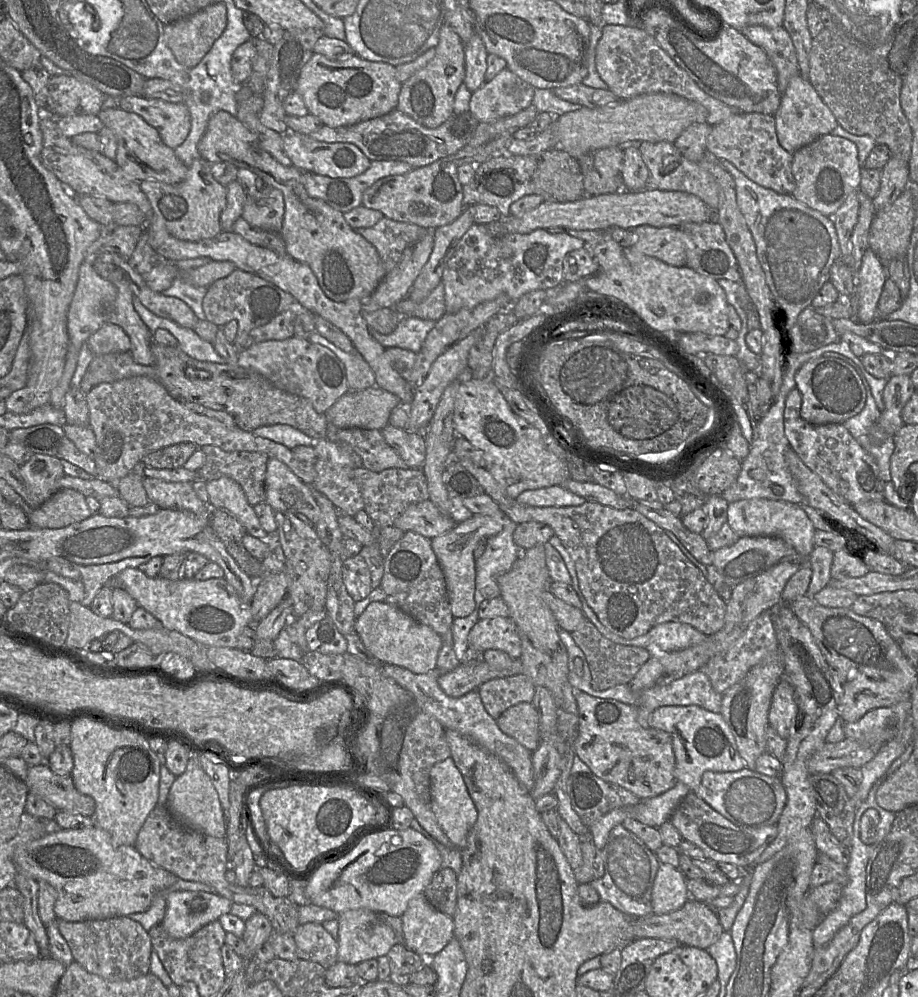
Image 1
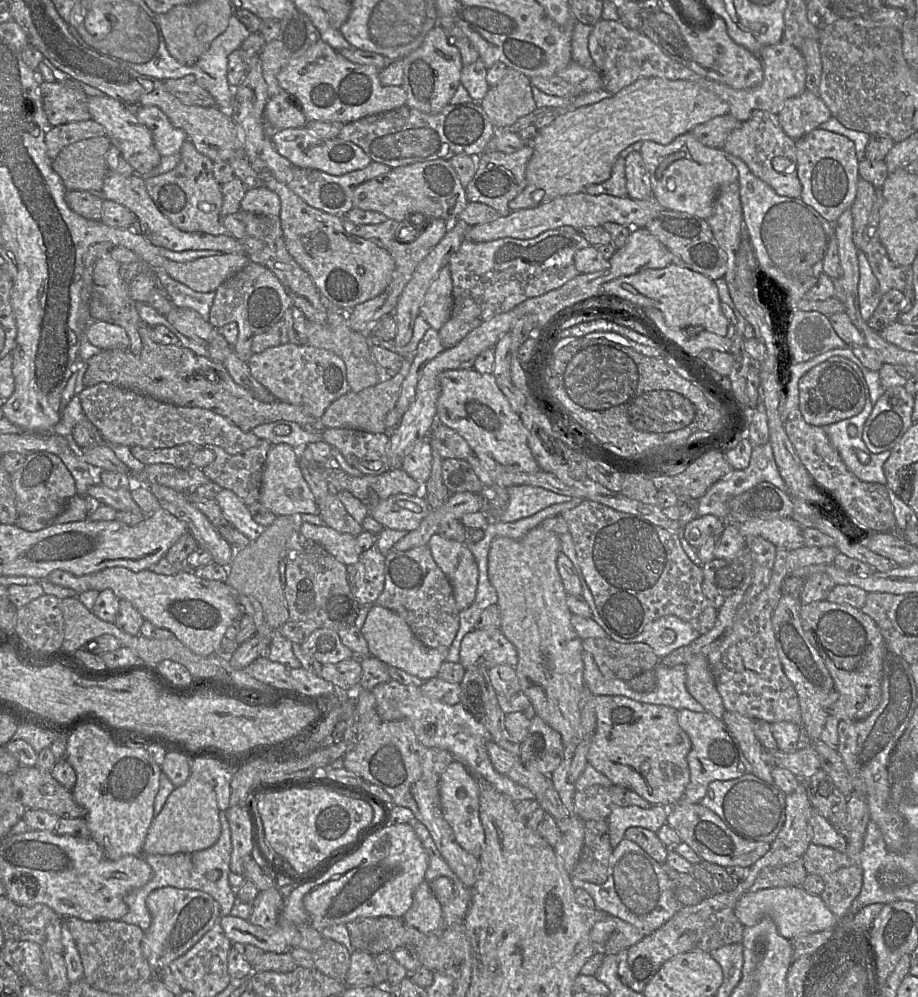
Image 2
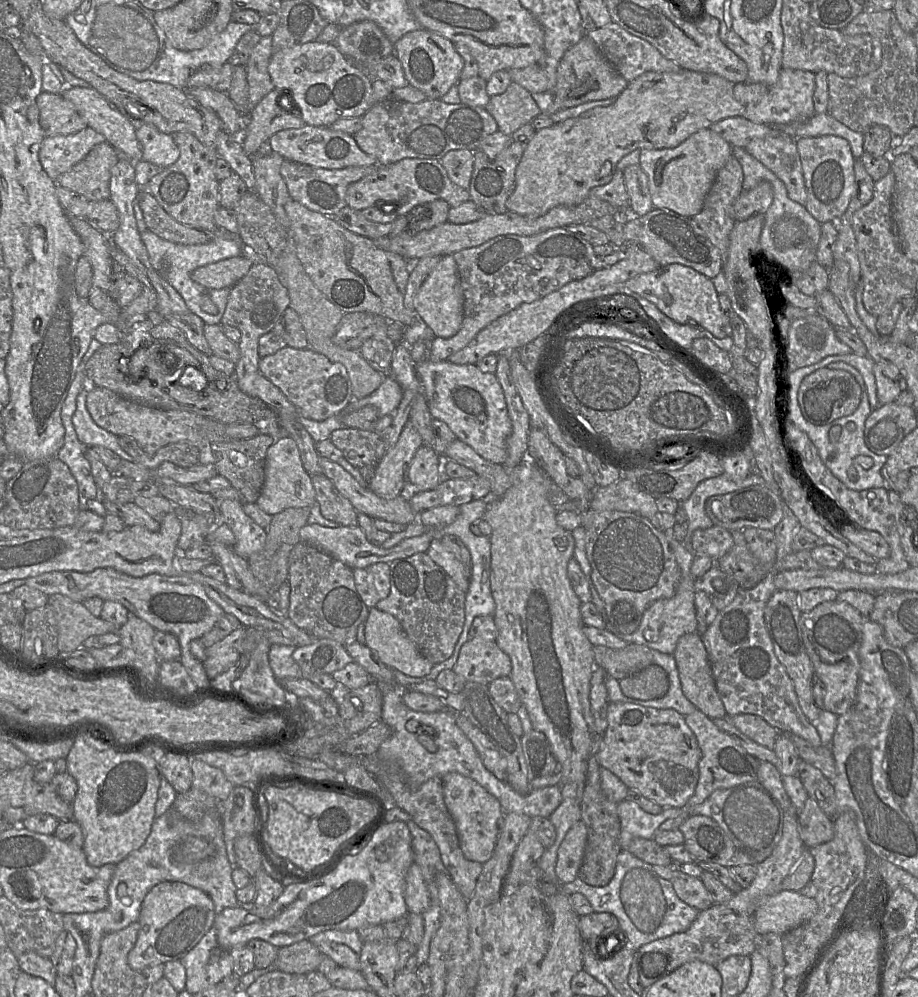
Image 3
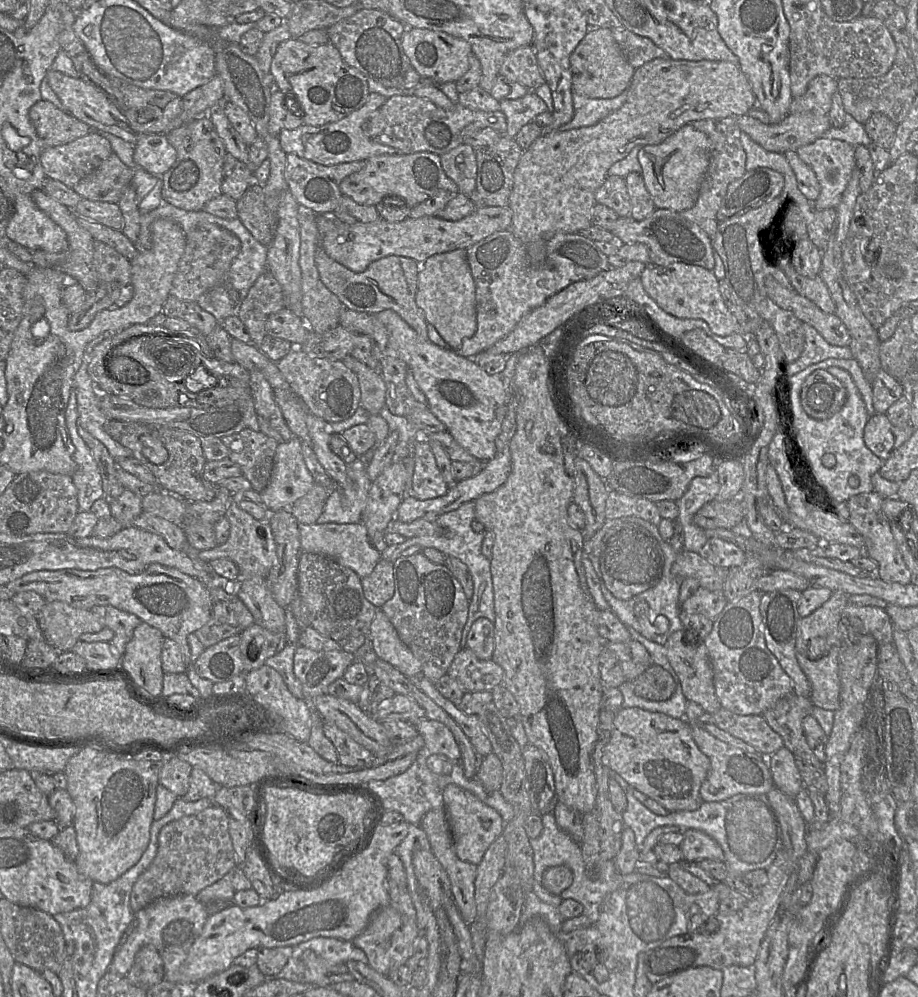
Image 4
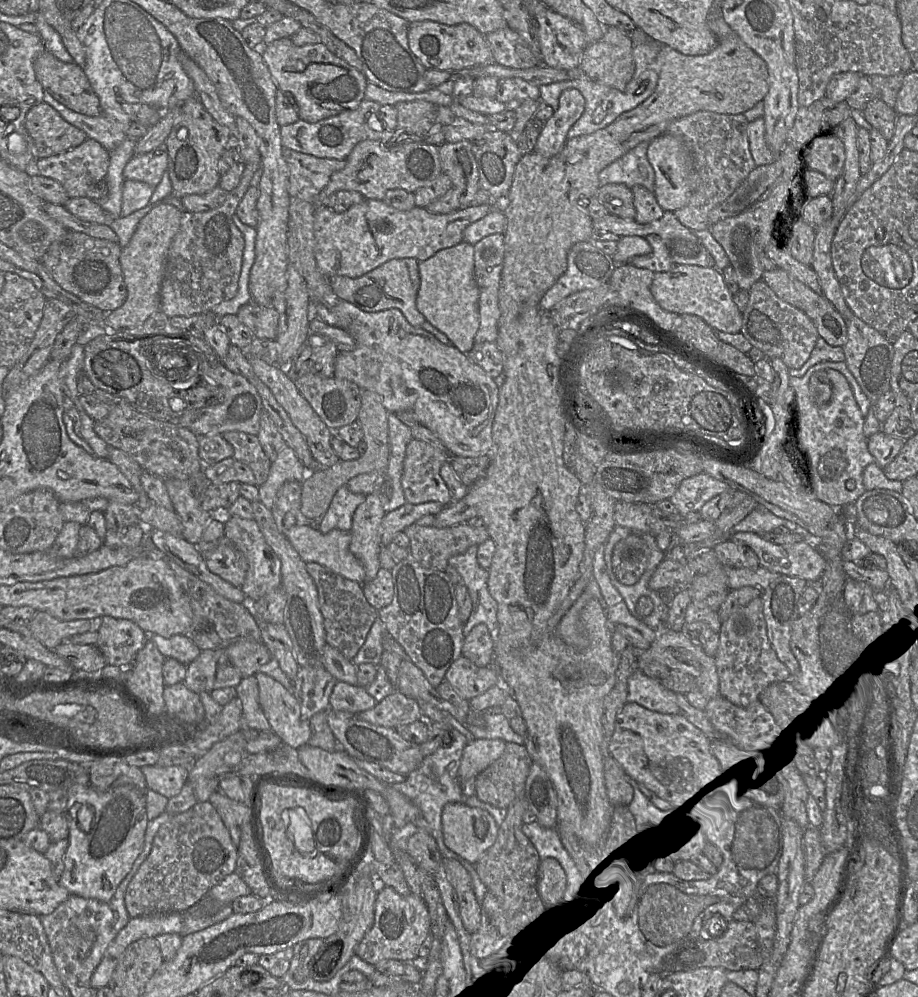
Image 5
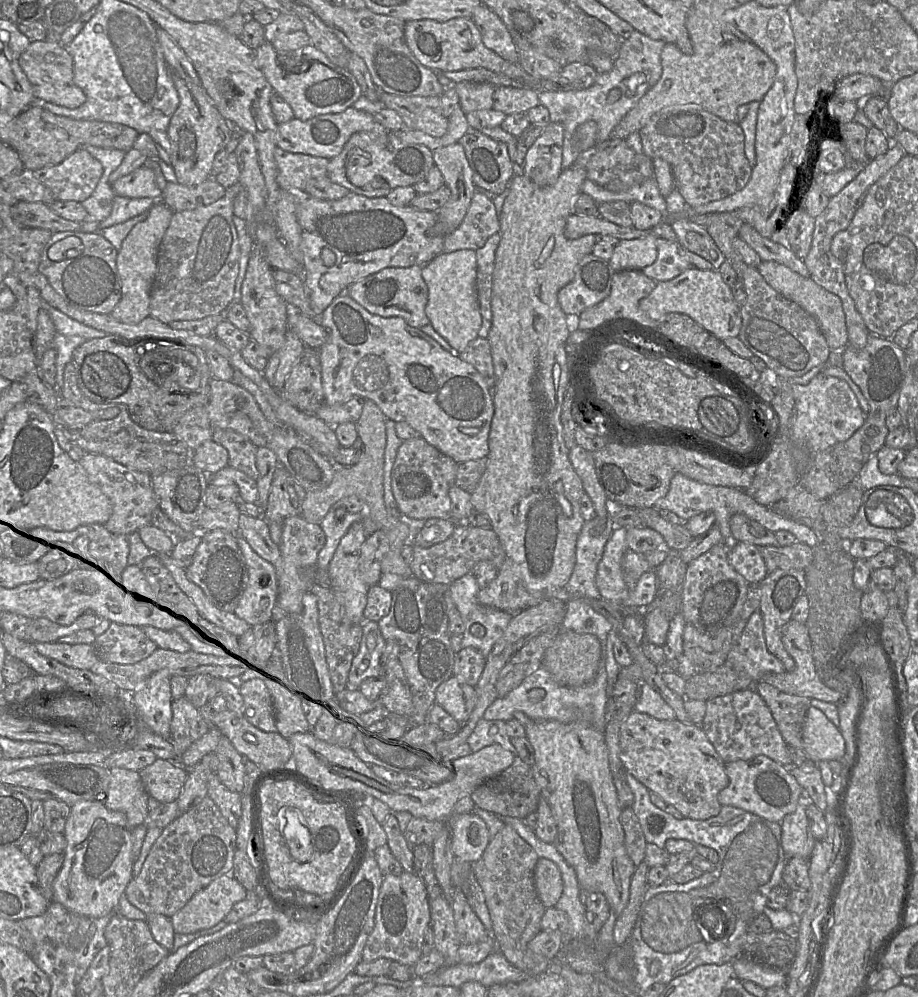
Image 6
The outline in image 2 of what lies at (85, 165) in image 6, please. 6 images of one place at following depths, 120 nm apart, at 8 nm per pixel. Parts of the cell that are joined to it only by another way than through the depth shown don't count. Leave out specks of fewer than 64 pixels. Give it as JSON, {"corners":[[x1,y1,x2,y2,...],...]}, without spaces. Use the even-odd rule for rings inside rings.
{"corners":[[93,119,49,127,45,135,47,155,53,161,64,147,80,140,104,135,104,127]]}

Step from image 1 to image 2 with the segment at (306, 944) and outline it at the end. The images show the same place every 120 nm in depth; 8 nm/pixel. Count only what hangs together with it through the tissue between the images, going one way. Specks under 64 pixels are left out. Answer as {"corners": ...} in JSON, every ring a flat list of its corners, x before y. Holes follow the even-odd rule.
{"corners":[[324,938,323,944,314,952,315,967,323,974,344,981,350,967,351,952,341,943]]}

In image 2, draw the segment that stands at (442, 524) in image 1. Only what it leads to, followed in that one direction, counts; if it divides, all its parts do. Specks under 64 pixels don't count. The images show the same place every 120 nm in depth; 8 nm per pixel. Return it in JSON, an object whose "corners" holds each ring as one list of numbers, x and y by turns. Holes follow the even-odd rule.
{"corners":[[422,492,416,495,397,494,369,507,369,515,381,523,385,529,417,529,431,508]]}

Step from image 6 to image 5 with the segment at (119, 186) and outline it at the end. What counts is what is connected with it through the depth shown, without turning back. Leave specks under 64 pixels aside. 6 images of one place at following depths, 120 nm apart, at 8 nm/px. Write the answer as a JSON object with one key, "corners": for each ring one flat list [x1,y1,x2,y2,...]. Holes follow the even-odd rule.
{"corners":[[165,145,146,154,134,155,124,168,125,180,144,182,154,188,167,171,169,156]]}

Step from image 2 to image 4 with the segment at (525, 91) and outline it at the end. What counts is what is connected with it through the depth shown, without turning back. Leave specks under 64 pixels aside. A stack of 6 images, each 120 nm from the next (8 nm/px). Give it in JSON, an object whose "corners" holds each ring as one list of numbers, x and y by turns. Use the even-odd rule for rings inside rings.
{"corners":[[529,91,522,98,504,99,499,103,499,111,504,113,507,120,505,135,513,139,524,125,547,111,545,102,534,91]]}

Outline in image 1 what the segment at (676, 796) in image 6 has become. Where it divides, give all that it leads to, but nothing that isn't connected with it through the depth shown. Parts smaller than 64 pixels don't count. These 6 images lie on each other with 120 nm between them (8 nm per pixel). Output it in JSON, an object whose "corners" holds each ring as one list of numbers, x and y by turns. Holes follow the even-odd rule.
{"corners":[[575,691,575,700,579,714,575,754,595,776,625,788,640,799,658,796,675,785,676,759,670,733,642,727,634,705,594,697,583,691]]}

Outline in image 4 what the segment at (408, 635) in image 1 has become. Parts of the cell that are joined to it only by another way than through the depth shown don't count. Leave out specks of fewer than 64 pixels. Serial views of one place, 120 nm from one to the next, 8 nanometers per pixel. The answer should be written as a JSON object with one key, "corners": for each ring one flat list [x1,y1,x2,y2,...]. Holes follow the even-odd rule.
{"corners":[[378,609,370,625,372,651,407,677,422,673,422,664,402,642,389,618]]}

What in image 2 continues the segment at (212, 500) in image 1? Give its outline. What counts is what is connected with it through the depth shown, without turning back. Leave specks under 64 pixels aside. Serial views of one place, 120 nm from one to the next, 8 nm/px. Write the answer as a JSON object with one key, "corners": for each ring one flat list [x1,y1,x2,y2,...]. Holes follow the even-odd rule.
{"corners":[[222,488,215,500,229,523,250,541,255,541,265,531,266,528,253,519,248,506,233,491]]}

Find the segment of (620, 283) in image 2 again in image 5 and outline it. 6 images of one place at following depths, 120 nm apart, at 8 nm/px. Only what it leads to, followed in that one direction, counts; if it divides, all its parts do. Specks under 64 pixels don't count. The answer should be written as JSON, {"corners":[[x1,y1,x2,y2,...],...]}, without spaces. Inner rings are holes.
{"corners":[[674,265,666,272,654,274,650,292,657,304,665,311,698,316,710,327,721,332,736,334,741,330,742,313,734,303,721,271,715,267]]}

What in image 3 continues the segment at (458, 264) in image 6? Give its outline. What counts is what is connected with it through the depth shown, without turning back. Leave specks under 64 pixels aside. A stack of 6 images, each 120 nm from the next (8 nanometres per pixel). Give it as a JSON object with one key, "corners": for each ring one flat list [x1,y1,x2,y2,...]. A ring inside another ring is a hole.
{"corners":[[453,255,442,257,425,279,414,298,414,309,419,317,421,317,428,327,432,329,435,337,450,338,459,331,464,316,464,296,460,283,458,267]]}

